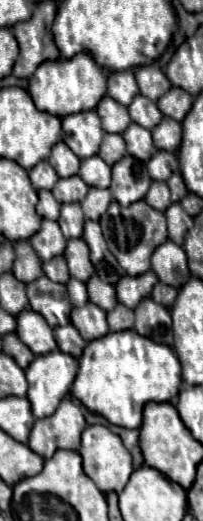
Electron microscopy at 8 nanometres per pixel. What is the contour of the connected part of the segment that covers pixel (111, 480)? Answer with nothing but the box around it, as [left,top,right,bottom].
[79,425,133,493]

